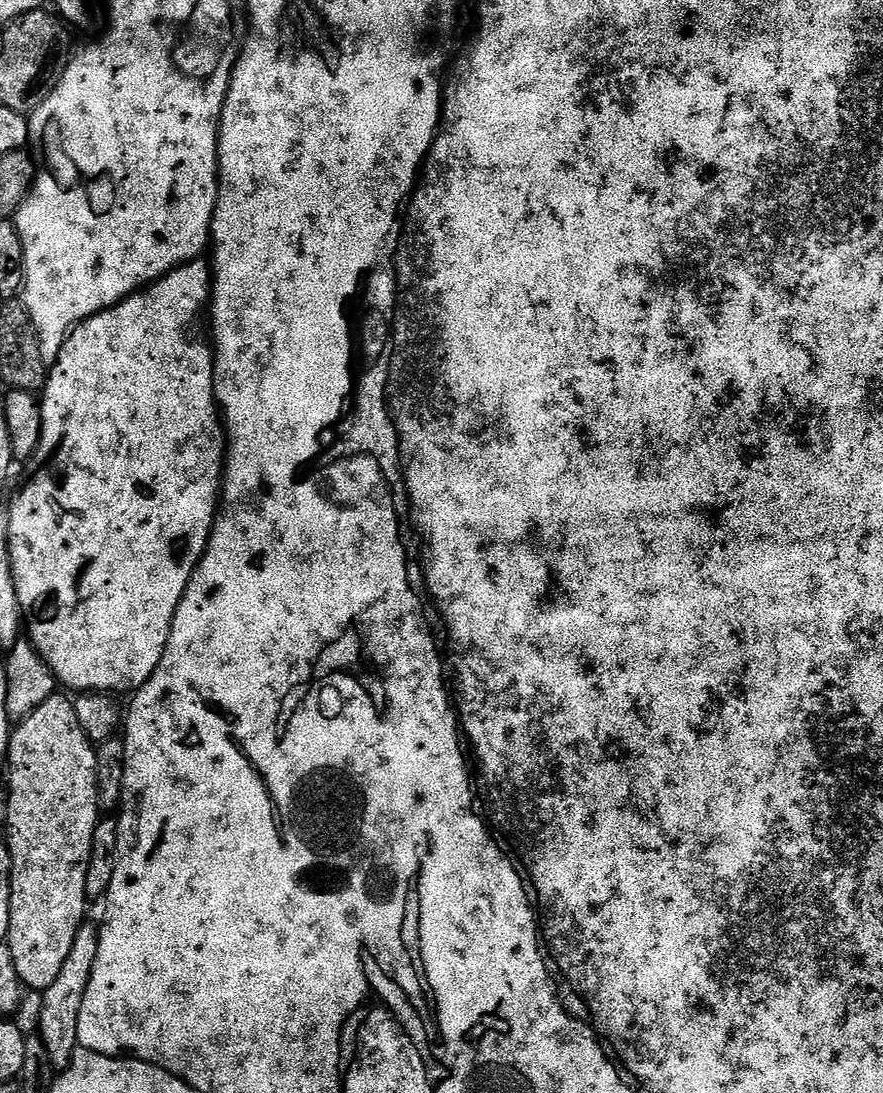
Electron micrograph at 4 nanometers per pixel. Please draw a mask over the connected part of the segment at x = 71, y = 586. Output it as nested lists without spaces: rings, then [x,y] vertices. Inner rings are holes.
[[[204,258],[189,260],[173,272],[167,272],[155,284],[141,288],[111,308],[76,325],[55,353],[56,365],[51,365],[48,379],[44,382],[40,400],[44,432],[40,435],[40,446],[34,457],[36,465],[24,489],[12,500],[6,531],[12,559],[12,577],[21,609],[28,613],[44,612],[48,608],[45,616],[36,616],[29,628],[27,625],[27,635],[56,675],[57,681],[63,687],[65,684],[68,688],[76,688],[77,693],[95,690],[132,694],[149,680],[158,662],[164,657],[172,633],[172,619],[188,583],[192,581],[197,564],[204,557],[204,549],[208,547],[218,501],[222,496],[222,477],[226,463],[226,428],[218,415],[214,390],[214,348],[209,337],[200,333],[200,315],[203,312],[205,315],[211,291],[212,269],[209,261]]]

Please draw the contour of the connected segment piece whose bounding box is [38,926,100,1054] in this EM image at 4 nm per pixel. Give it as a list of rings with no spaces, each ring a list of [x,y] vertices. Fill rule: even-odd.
[[[81,926],[74,938],[74,946],[50,987],[43,989],[44,1005],[40,1008],[40,1036],[39,1043],[43,1044],[44,1051],[65,1052],[71,1054],[77,1051],[78,1045],[78,1014],[82,1010],[82,998],[86,994],[86,986],[90,982],[92,967],[98,954],[100,938],[95,927]]]

